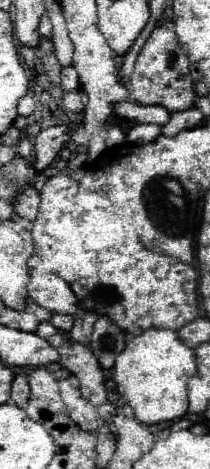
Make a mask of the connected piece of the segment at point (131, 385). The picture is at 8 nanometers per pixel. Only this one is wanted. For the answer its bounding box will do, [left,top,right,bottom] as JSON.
[112,329,194,425]

